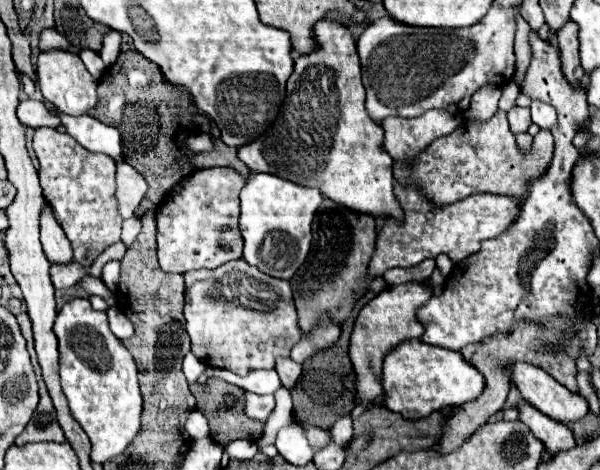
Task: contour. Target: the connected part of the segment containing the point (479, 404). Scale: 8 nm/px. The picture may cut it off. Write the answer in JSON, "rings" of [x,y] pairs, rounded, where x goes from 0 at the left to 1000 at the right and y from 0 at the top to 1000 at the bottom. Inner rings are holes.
{"rings":[[[918,677],[908,689],[895,689],[895,685],[882,685],[882,681],[858,681],[858,689],[848,706],[832,706],[832,711],[812,715],[792,732],[772,736],[765,745],[772,766],[778,774],[792,779],[805,796],[808,826],[805,826],[802,843],[795,843],[792,851],[755,864],[748,872],[748,881],[742,885],[742,902],[738,902],[738,928],[732,936],[732,966],[758,962],[785,923],[792,923],[792,915],[798,906],[805,906],[825,877],[832,877],[838,868],[838,860],[845,851],[845,834],[848,834],[848,809],[838,787],[838,770],[845,770],[845,766],[868,766],[868,770],[902,781],[932,817],[938,817],[945,830],[965,834],[965,821],[958,809],[958,796],[962,796],[958,762],[938,753],[935,736],[932,736],[952,715],[952,698],[955,698],[955,689],[945,677]],[[895,770],[902,770],[902,779]]]}

